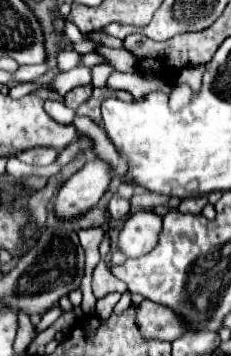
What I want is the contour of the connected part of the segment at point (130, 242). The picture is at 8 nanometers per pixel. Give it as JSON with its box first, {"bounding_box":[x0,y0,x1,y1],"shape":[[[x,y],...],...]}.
{"bounding_box":[118,212,162,258],"shape":[[[154,212],[130,214],[118,234],[118,250],[126,258],[140,258],[156,246],[162,218]]]}

